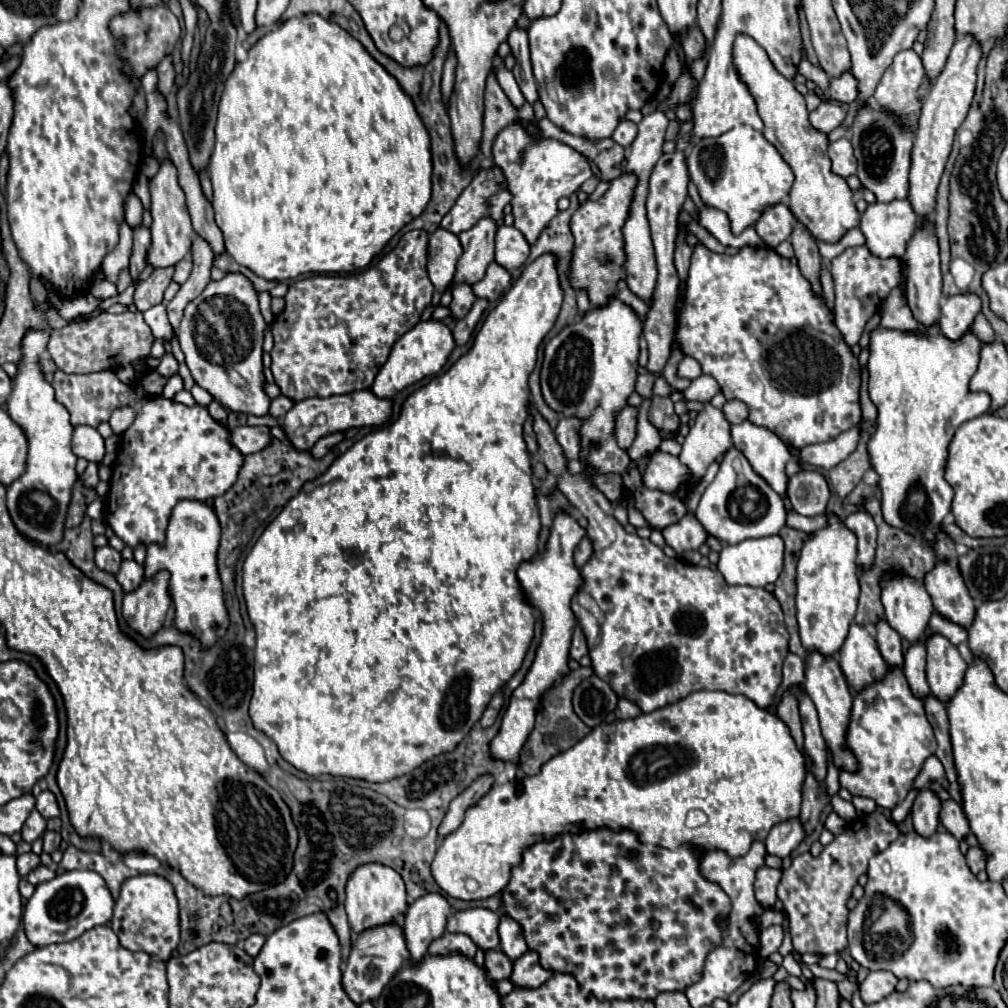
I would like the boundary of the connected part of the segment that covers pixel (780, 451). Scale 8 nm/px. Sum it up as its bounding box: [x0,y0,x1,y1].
[732,421,792,497]

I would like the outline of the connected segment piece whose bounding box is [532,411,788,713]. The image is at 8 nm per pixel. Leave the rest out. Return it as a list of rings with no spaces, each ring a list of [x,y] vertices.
[[[532,411],[532,417],[538,439],[538,455],[542,457],[546,469],[558,479],[558,489],[562,489],[566,499],[588,519],[586,533],[594,543],[594,555],[582,567],[582,577],[586,581],[584,591],[600,607],[602,619],[580,607],[578,599],[572,601],[572,609],[588,639],[594,673],[606,681],[618,697],[636,703],[642,713],[652,713],[672,705],[706,687],[726,693],[740,693],[750,697],[762,709],[770,707],[782,683],[782,661],[788,655],[788,631],[778,599],[762,587],[728,585],[720,571],[666,557],[664,551],[650,539],[640,539],[638,535],[626,533],[614,519],[608,499],[590,481],[586,481],[586,477],[570,475],[566,471],[566,457],[562,457],[562,449],[558,449],[558,441],[554,441],[554,431],[546,419],[538,411]]]

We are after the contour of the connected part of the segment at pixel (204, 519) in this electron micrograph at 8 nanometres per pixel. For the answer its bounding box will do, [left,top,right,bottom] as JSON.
[144,501,230,649]

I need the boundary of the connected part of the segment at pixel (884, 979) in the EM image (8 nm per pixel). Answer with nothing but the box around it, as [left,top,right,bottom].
[860,971,898,1005]

